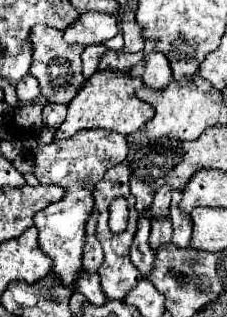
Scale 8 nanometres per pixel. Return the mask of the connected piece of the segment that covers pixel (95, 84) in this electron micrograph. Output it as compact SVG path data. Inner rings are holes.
M97 70L81 88L81 94L77 94L77 98L73 98L69 102L69 112L65 122L57 128L55 138L57 140L65 140L71 138L73 134L81 132L81 130L111 130L123 136L129 136L133 132L137 132L143 124L147 124L153 116L155 110L153 106L141 102L135 96L135 90L141 88L143 82L141 78L131 78L129 74L113 74L111 70Z

